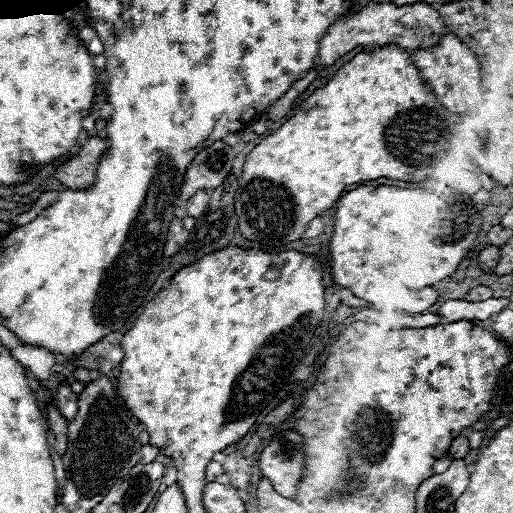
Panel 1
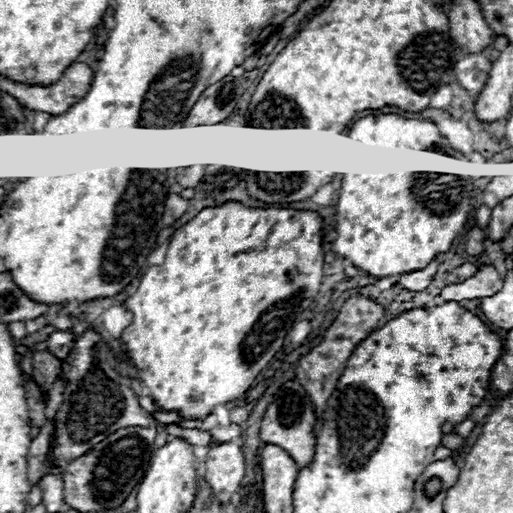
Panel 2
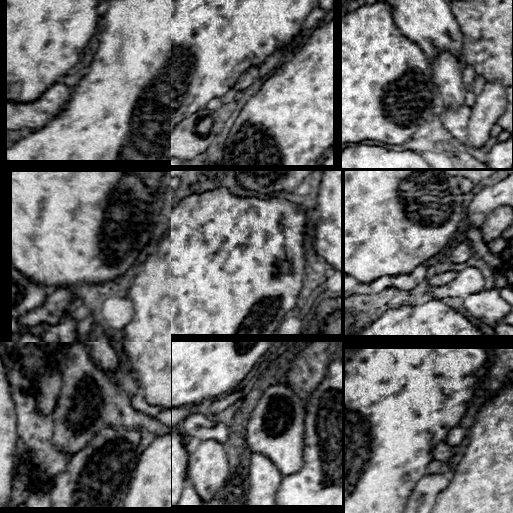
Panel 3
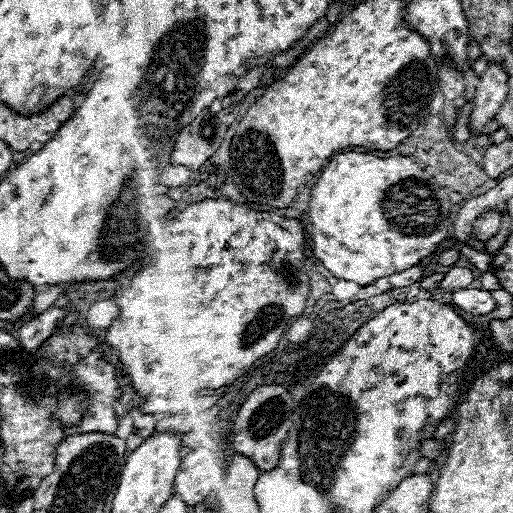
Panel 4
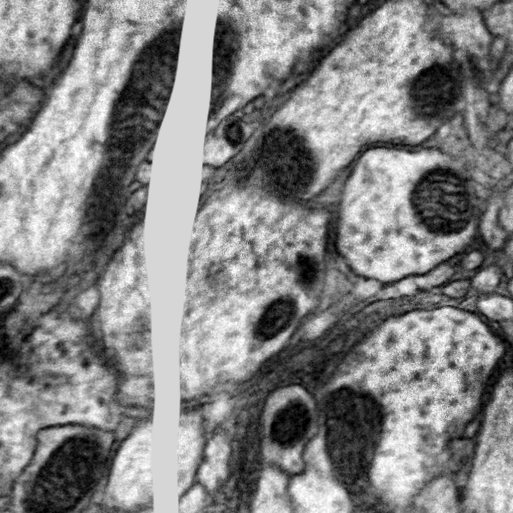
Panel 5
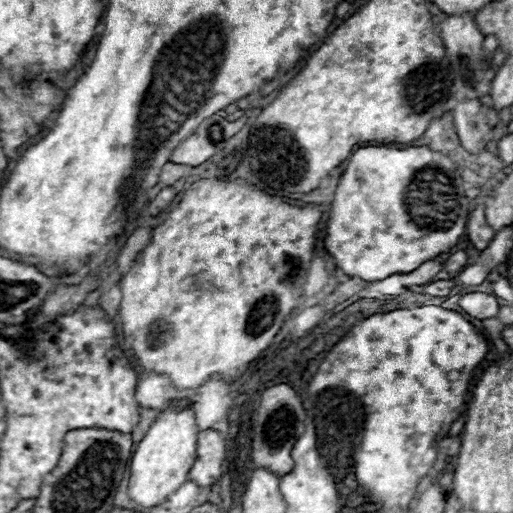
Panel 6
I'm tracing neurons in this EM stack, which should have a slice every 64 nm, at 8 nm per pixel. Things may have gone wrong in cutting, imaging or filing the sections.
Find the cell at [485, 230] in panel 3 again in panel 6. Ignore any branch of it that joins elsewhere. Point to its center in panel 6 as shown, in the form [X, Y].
[502, 204]

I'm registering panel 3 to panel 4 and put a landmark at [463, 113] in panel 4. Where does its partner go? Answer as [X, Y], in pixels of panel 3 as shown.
[466, 115]

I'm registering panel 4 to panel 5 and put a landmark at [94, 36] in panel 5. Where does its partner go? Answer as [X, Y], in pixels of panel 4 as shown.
[113, 28]

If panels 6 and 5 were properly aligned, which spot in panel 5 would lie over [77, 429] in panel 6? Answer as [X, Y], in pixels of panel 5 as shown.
[50, 427]

